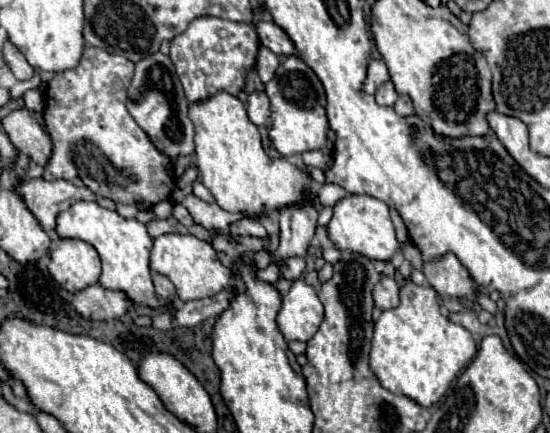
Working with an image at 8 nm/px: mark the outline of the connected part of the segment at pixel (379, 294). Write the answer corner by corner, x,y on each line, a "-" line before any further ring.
382,277
380,283
374,287
372,291
372,297
374,297
374,305
378,309
392,309
396,307
400,301
398,301
398,283
392,279
392,277

